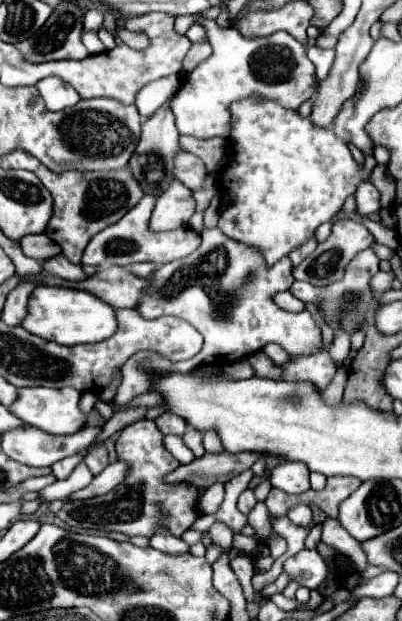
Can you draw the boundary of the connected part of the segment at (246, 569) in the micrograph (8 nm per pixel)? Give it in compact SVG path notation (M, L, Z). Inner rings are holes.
M232 549L232 551L230 551L230 567L232 567L232 571L236 573L238 581L242 583L242 587L244 587L246 601L252 603L252 601L254 601L254 595L256 595L254 589L252 589L252 585L250 585L250 579L252 579L252 575L254 575L252 557L246 555L246 553L242 553L242 551L238 551L238 549Z

